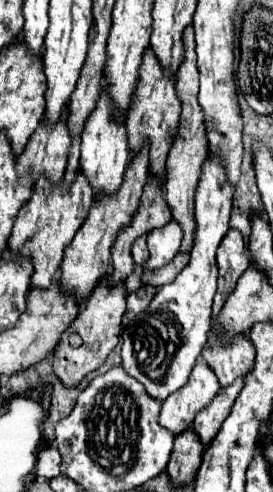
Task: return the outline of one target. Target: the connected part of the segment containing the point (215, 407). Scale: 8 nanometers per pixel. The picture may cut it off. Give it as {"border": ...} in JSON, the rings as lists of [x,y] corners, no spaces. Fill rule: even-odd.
{"border":[[[233,381],[233,385],[229,385],[229,389],[223,389],[217,393],[217,397],[213,397],[213,401],[203,409],[203,413],[197,413],[193,427],[199,433],[203,445],[207,445],[217,435],[221,421],[225,421],[237,393],[241,391],[241,385],[243,385],[243,381]]]}

